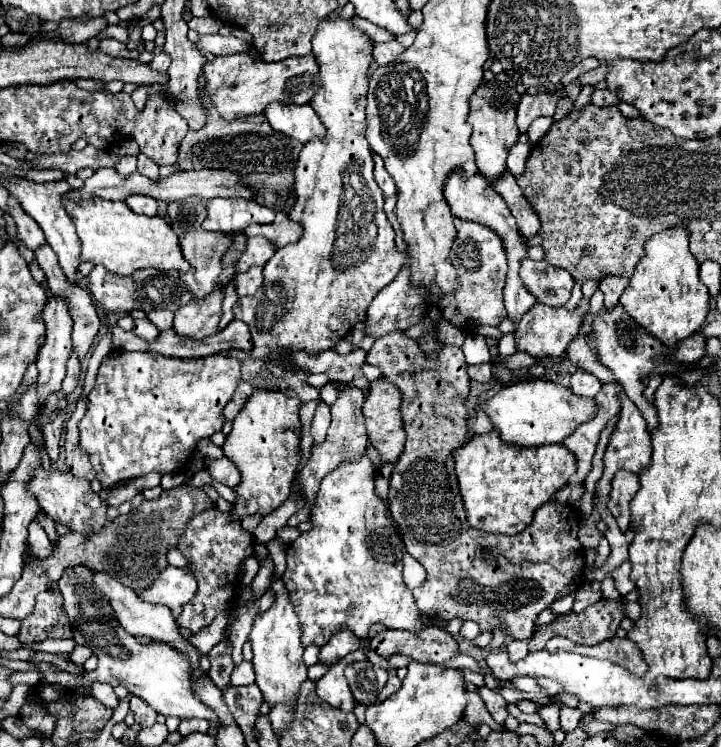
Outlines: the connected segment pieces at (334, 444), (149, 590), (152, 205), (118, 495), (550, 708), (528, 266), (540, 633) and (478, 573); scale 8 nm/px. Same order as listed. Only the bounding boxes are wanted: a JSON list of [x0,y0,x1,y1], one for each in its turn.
[[288,385,368,527],[138,567,196,617],[128,195,158,215],[106,471,162,507],[538,705,560,731],[520,259,574,307],[528,599,626,651],[366,331,584,639]]

